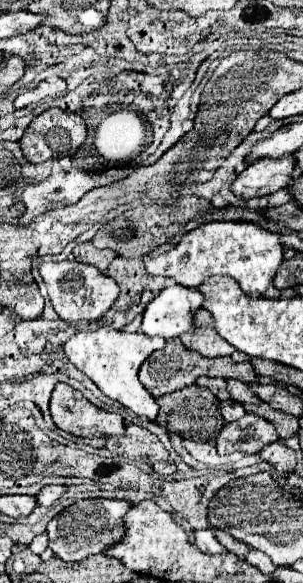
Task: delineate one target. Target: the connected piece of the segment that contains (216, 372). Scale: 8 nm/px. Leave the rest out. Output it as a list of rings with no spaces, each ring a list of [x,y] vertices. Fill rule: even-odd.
[[[168,339],[166,345],[160,351],[154,351],[140,367],[140,381],[142,385],[150,391],[152,397],[162,397],[166,393],[174,393],[178,389],[184,389],[188,385],[194,385],[198,377],[222,377],[222,379],[240,379],[244,383],[260,383],[260,379],[256,377],[252,365],[248,361],[244,363],[234,363],[232,357],[214,357],[214,359],[206,359],[202,355],[198,355],[196,351],[190,351],[182,345],[180,339]]]

